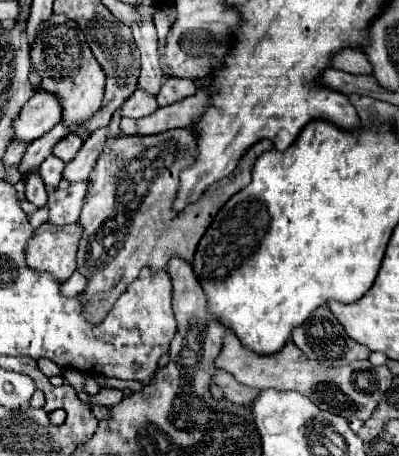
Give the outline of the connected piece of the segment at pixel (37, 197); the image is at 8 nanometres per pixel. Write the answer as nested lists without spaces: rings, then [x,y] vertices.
[[[35,170],[33,174],[29,174],[29,178],[25,180],[25,196],[31,204],[35,204],[37,208],[43,208],[47,204],[47,192],[45,192],[45,184],[39,180],[39,172]]]

